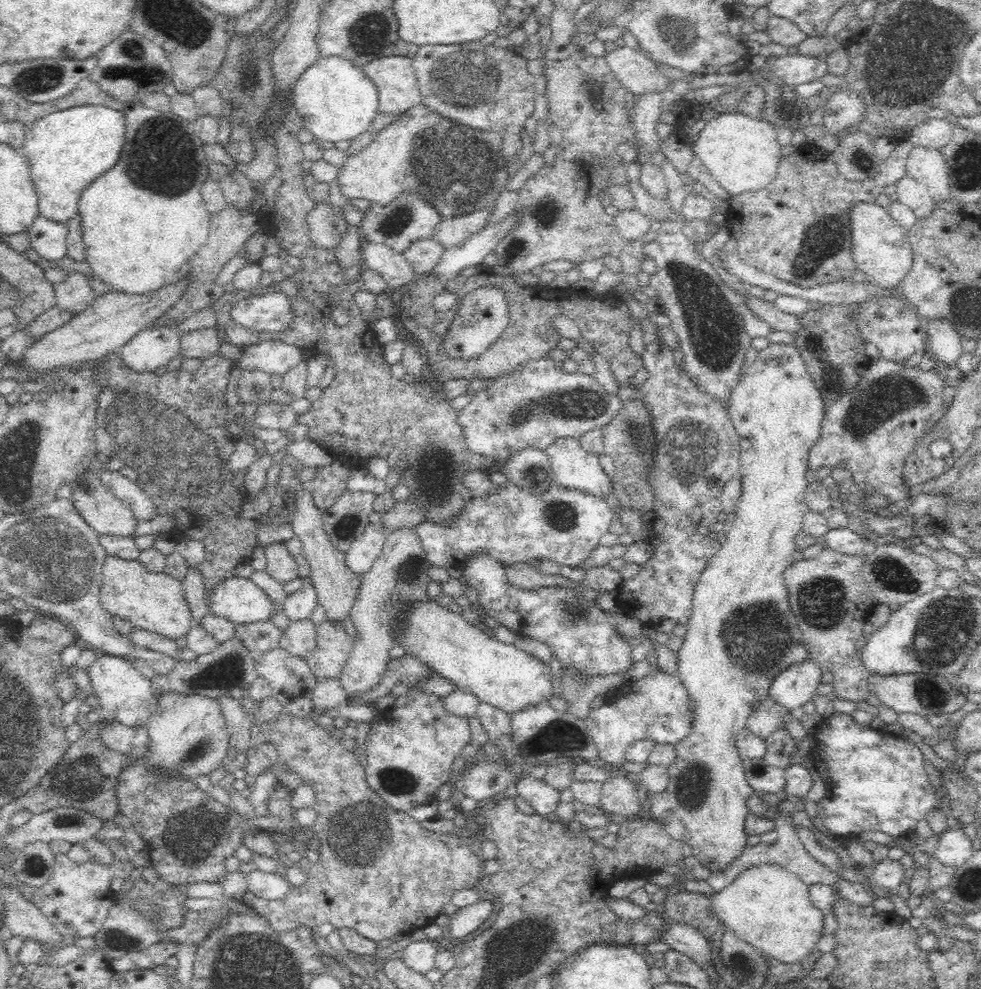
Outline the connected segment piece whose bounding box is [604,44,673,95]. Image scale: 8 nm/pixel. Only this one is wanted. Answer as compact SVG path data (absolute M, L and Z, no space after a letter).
M623 44L604 55L616 78L633 94L670 90L672 79L662 73L645 52Z

